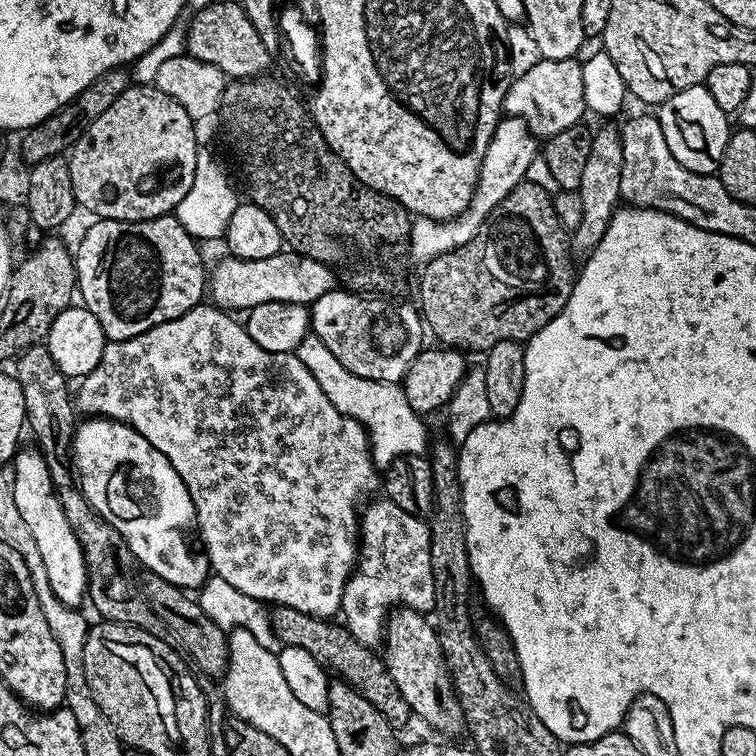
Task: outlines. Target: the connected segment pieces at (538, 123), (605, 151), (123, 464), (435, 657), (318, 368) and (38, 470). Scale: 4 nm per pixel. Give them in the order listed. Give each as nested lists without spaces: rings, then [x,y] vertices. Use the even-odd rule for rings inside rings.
[[[573,58],[571,60],[542,60],[537,59],[520,77],[513,79],[508,86],[508,93],[504,95],[503,111],[509,116],[517,116],[525,120],[532,135],[537,138],[547,138],[566,130],[570,126],[581,123],[585,115],[584,95],[582,94],[582,70],[581,61]]]
[[[619,127],[600,128],[592,132],[590,158],[586,161],[582,182],[578,189],[582,198],[582,223],[570,232],[570,247],[577,257],[587,257],[588,253],[598,246],[598,242],[602,242],[602,234],[606,234],[617,207],[621,203],[622,142],[620,133]]]
[[[88,418],[85,421],[75,429],[72,437],[72,458],[79,486],[92,509],[107,524],[114,526],[118,534],[122,534],[133,556],[143,567],[144,564],[148,567],[151,575],[166,578],[166,582],[185,590],[199,589],[209,579],[210,572],[207,567],[196,568],[196,552],[192,549],[196,511],[178,470],[170,466],[166,454],[154,450],[154,446],[150,446],[150,442],[146,442],[146,438],[130,425],[107,418]]]
[[[397,607],[386,621],[386,631],[382,641],[382,649],[384,648],[382,659],[388,668],[390,678],[394,678],[394,686],[398,686],[402,698],[406,698],[413,717],[417,721],[425,720],[434,731],[441,732],[444,736],[456,736],[460,731],[463,733],[466,728],[464,711],[453,689],[449,670],[444,665],[444,655],[436,629],[424,620],[427,620],[425,613],[415,612],[413,608]]]
[[[309,334],[304,337],[294,355],[318,378],[318,386],[334,402],[334,406],[343,416],[354,418],[364,425],[364,431],[368,434],[368,443],[372,450],[372,463],[377,469],[387,470],[399,456],[418,456],[429,447],[428,432],[424,429],[421,413],[416,412],[406,402],[406,394],[399,383],[383,384],[381,380],[367,380],[342,366],[330,350],[320,339]],[[424,448],[424,449],[423,449]]]
[[[17,451],[11,461],[10,487],[14,494],[14,506],[18,506],[18,514],[22,514],[22,522],[26,522],[26,527],[30,529],[30,534],[34,534],[34,542],[38,542],[38,550],[42,553],[40,559],[46,566],[46,574],[50,574],[50,586],[56,591],[56,596],[64,604],[73,606],[79,605],[84,594],[80,590],[80,556],[83,550],[80,548],[78,538],[74,538],[74,530],[70,530],[70,522],[66,522],[66,514],[62,514],[62,506],[58,502],[56,493],[52,491],[50,474],[46,470],[46,462],[39,451],[32,452]]]

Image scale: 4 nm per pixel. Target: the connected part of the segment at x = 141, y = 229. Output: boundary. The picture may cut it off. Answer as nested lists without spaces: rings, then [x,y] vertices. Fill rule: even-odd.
[[[175,215],[149,220],[102,220],[86,230],[81,244],[74,248],[76,287],[83,307],[98,318],[109,341],[129,340],[162,322],[170,322],[197,307],[206,296],[206,268],[200,257],[201,245],[180,224]]]

